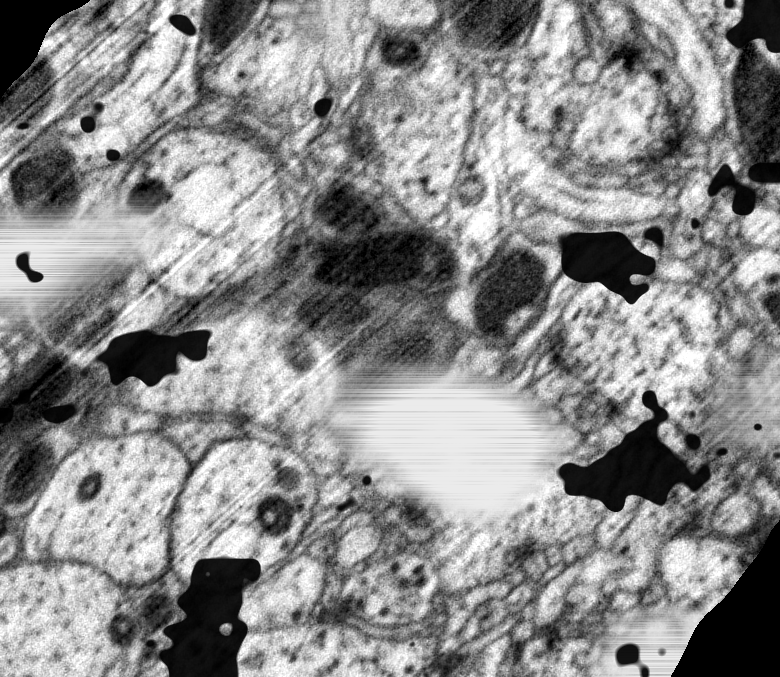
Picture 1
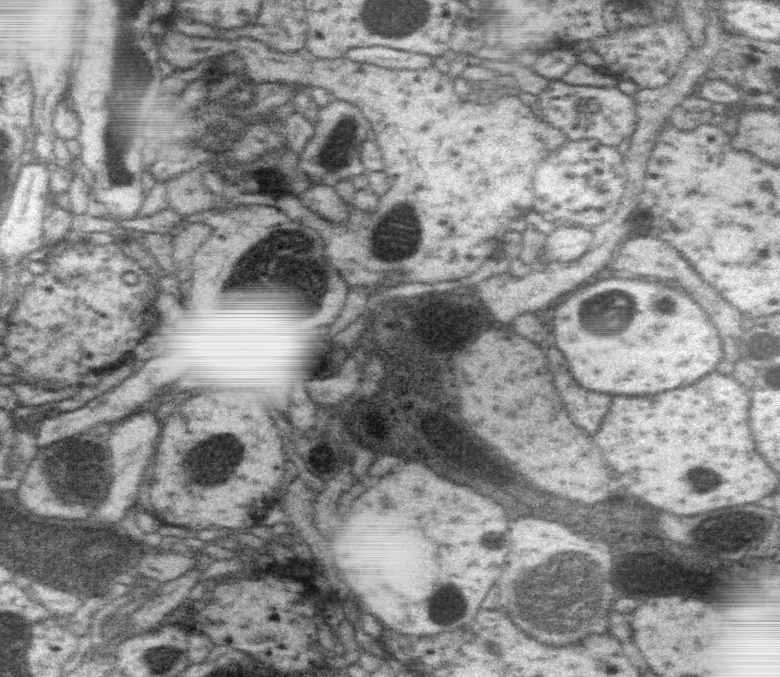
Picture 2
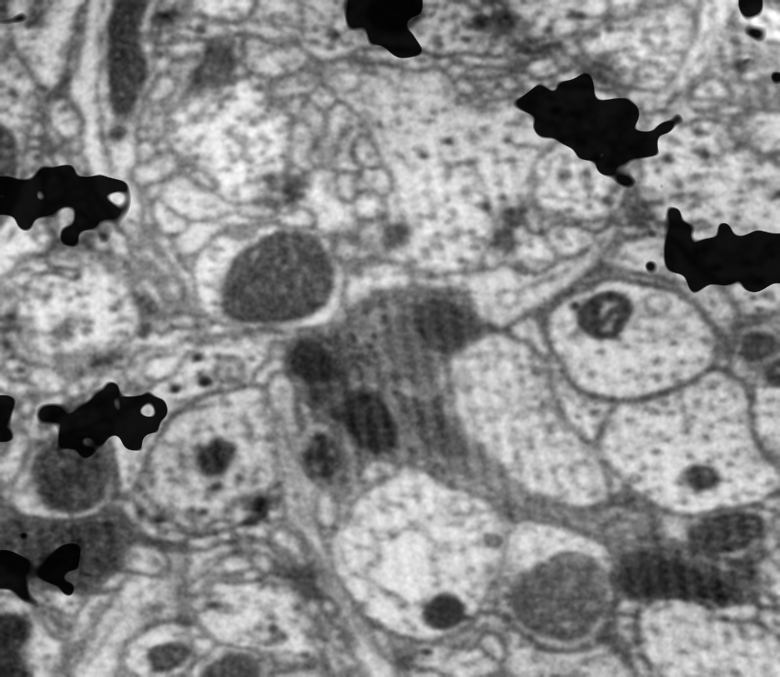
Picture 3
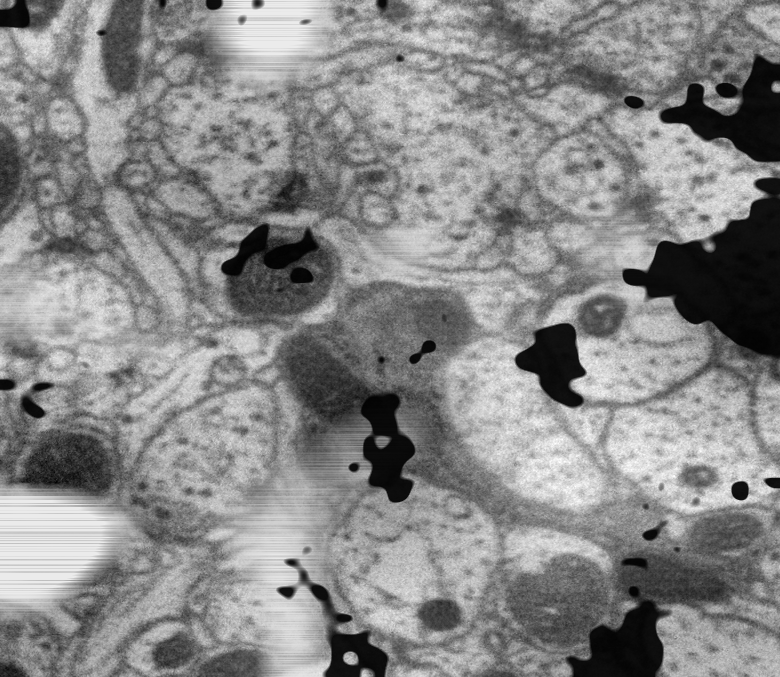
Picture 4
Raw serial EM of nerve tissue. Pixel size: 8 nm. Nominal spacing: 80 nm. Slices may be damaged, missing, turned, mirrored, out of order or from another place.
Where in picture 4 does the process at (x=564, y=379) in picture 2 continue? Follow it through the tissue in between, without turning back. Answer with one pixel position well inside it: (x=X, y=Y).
(x=588, y=423)

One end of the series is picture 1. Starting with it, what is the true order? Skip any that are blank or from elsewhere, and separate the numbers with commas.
1, 4, 3, 2

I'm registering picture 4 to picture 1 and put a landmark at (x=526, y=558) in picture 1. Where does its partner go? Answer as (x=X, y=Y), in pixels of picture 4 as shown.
(x=472, y=94)

